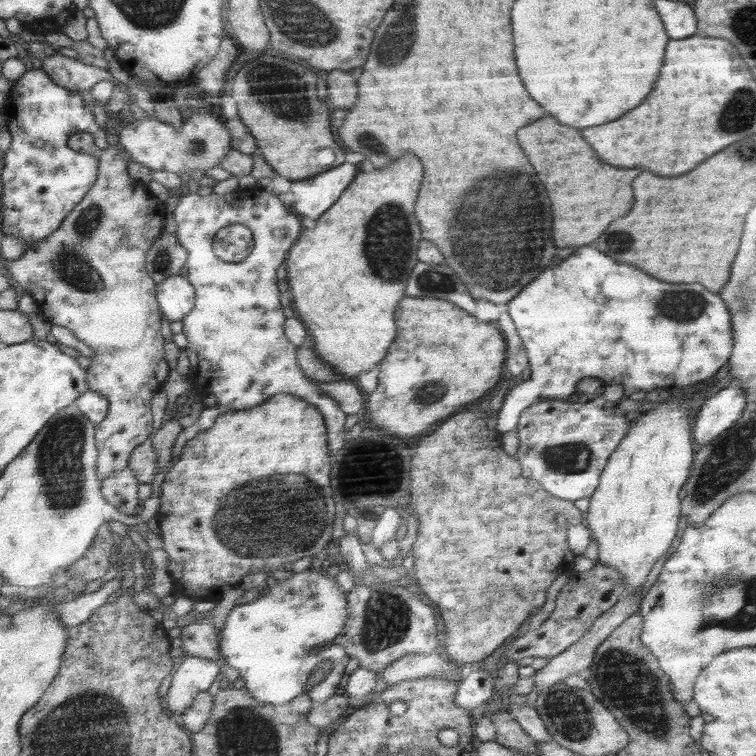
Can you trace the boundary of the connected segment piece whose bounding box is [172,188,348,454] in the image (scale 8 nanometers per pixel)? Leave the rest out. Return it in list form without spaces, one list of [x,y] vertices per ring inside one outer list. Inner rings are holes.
[[[259,188],[251,190],[240,190],[240,194],[236,194],[236,191],[232,191],[224,195],[217,195],[216,193],[212,193],[211,195],[204,197],[198,195],[198,193],[188,193],[181,196],[181,200],[178,206],[176,206],[176,209],[172,210],[172,212],[177,224],[175,231],[176,238],[182,245],[182,248],[187,250],[187,261],[185,264],[185,266],[189,268],[189,275],[187,278],[191,281],[192,286],[196,287],[197,299],[195,309],[183,318],[183,331],[181,332],[184,334],[188,341],[188,345],[184,349],[186,351],[186,356],[188,356],[188,360],[190,361],[189,373],[187,374],[187,377],[192,384],[192,388],[194,388],[200,395],[207,397],[210,394],[210,384],[212,384],[214,380],[218,380],[218,378],[230,378],[230,380],[232,380],[232,398],[230,398],[230,402],[232,402],[232,410],[234,411],[240,411],[259,406],[265,401],[268,401],[268,399],[271,397],[274,397],[275,394],[284,392],[292,394],[300,399],[304,399],[306,403],[311,403],[312,406],[323,412],[324,418],[328,418],[328,420],[326,420],[328,424],[328,440],[332,438],[332,454],[338,454],[338,450],[341,451],[348,441],[347,433],[344,428],[347,414],[342,410],[336,400],[332,400],[332,398],[330,398],[330,395],[321,393],[319,388],[305,374],[304,370],[300,368],[296,358],[297,347],[295,347],[288,340],[288,338],[286,338],[285,332],[283,330],[283,324],[286,318],[284,318],[284,312],[282,312],[280,294],[278,294],[278,286],[276,286],[276,280],[274,280],[274,278],[276,278],[276,270],[278,270],[278,268],[282,266],[282,262],[286,260],[286,254],[289,254],[288,250],[293,248],[293,245],[300,237],[300,232],[302,232],[302,230],[300,230],[300,220],[298,220],[294,214],[290,214],[290,212],[288,212],[288,208],[286,208],[286,206],[284,206],[284,204],[282,204],[282,202],[280,202],[276,196],[272,196],[272,193],[265,192],[263,189]],[[231,224],[243,224],[252,231],[252,234],[254,234],[254,250],[250,251],[250,266],[246,264],[246,262],[248,262],[246,259],[241,261],[239,264],[232,264],[231,262],[218,259],[214,254],[212,248],[214,235],[221,228],[230,226]]]

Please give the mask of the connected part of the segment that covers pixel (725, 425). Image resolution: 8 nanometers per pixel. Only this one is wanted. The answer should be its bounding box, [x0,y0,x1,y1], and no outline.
[696,385,749,447]

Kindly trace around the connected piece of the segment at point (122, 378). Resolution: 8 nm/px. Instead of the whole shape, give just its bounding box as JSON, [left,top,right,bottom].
[10,132,168,482]

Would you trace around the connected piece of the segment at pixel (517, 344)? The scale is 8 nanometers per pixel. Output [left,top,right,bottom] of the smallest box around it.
[499,312,529,379]

